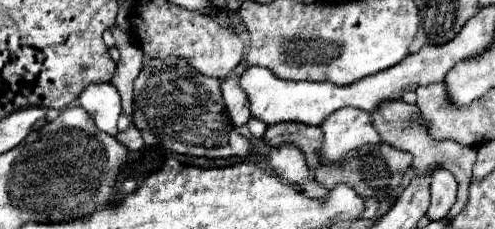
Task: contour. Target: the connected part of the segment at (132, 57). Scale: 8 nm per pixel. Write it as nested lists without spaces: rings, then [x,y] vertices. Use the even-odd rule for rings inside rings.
[[[111,27],[111,33],[115,37],[115,47],[121,53],[121,61],[117,63],[117,71],[113,75],[113,85],[117,87],[121,99],[123,99],[123,113],[131,117],[133,113],[133,81],[137,79],[141,67],[143,67],[143,53],[141,47],[121,29]]]

